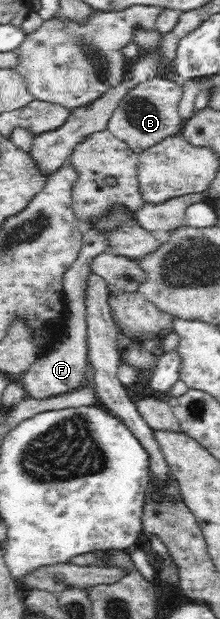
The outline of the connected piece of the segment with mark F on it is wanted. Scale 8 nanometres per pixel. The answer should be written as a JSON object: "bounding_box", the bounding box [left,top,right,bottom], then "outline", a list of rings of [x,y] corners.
{"bounding_box":[22,230,106,398],"outline":[[[85,230],[81,239],[82,247],[77,261],[64,273],[61,281],[62,300],[67,305],[66,319],[67,328],[61,340],[49,351],[38,359],[34,365],[22,376],[26,382],[28,397],[52,398],[58,395],[66,395],[78,389],[88,387],[88,360],[87,360],[87,305],[86,293],[90,287],[90,268],[88,261],[91,257],[106,251],[105,241],[99,233]]]}

